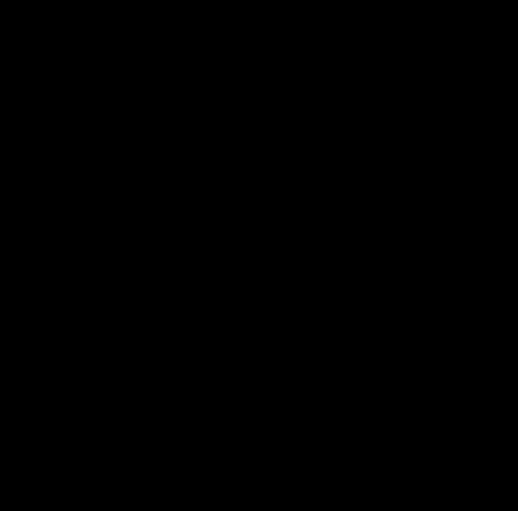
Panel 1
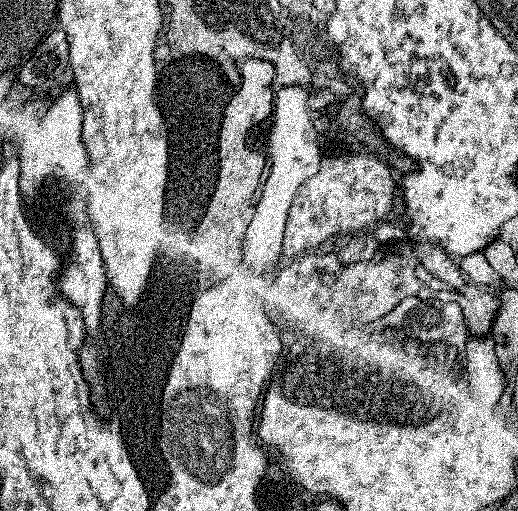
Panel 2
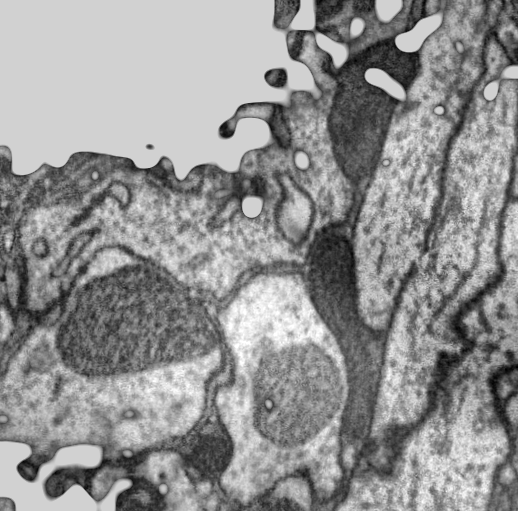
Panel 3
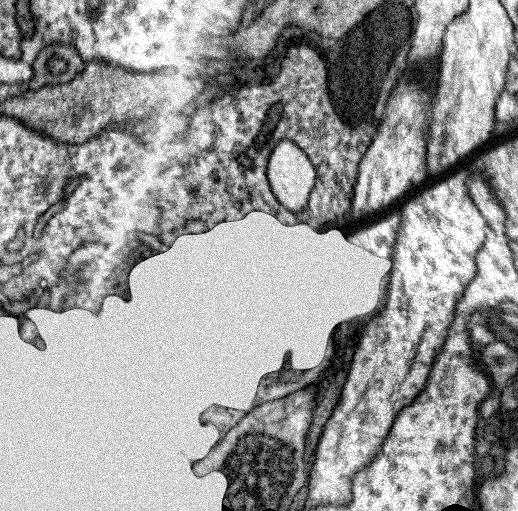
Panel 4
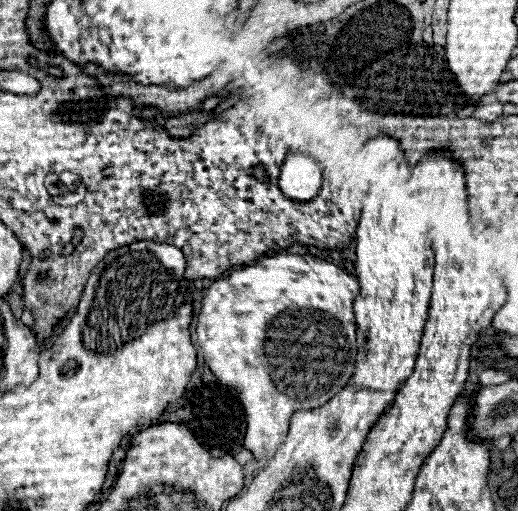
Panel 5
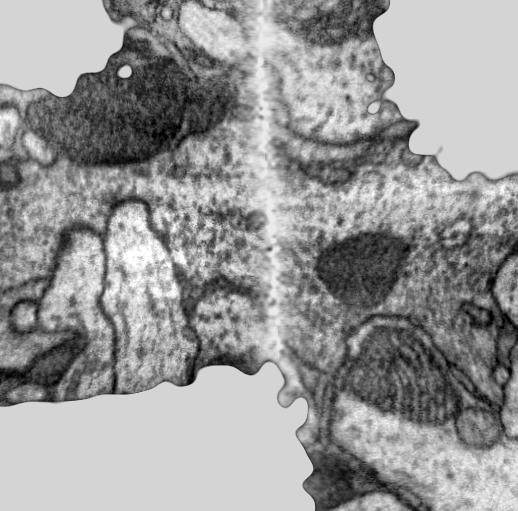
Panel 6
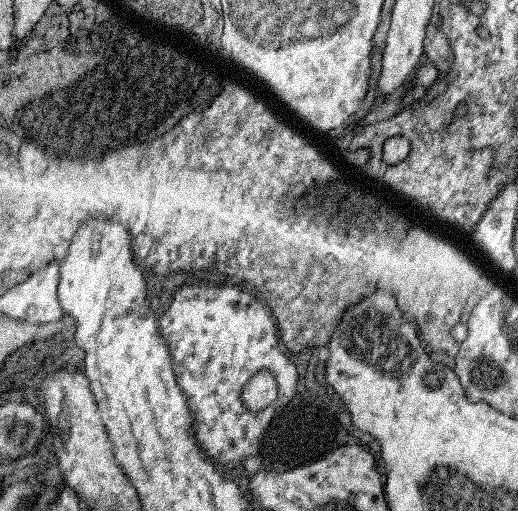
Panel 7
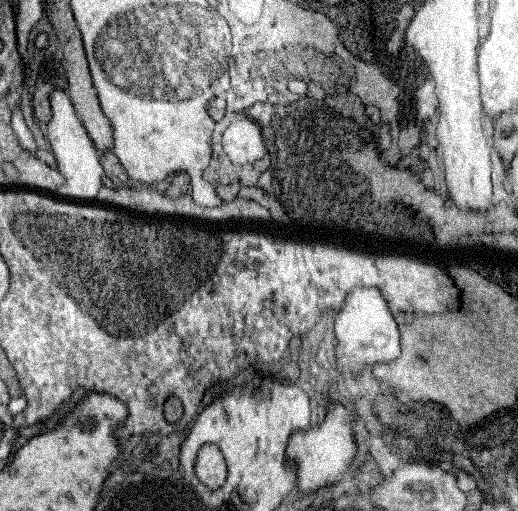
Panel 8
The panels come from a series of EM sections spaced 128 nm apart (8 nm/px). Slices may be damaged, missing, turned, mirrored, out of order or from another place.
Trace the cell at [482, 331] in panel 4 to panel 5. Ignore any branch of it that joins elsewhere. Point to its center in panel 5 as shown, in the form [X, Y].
[489, 378]

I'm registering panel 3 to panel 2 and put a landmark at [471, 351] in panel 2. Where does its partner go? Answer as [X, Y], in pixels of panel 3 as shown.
[63, 289]

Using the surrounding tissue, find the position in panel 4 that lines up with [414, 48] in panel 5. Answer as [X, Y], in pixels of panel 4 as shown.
[418, 41]

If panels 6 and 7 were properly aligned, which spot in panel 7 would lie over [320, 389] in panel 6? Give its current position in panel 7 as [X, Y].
[299, 342]

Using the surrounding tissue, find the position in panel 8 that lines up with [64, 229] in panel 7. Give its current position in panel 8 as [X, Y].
[397, 273]

